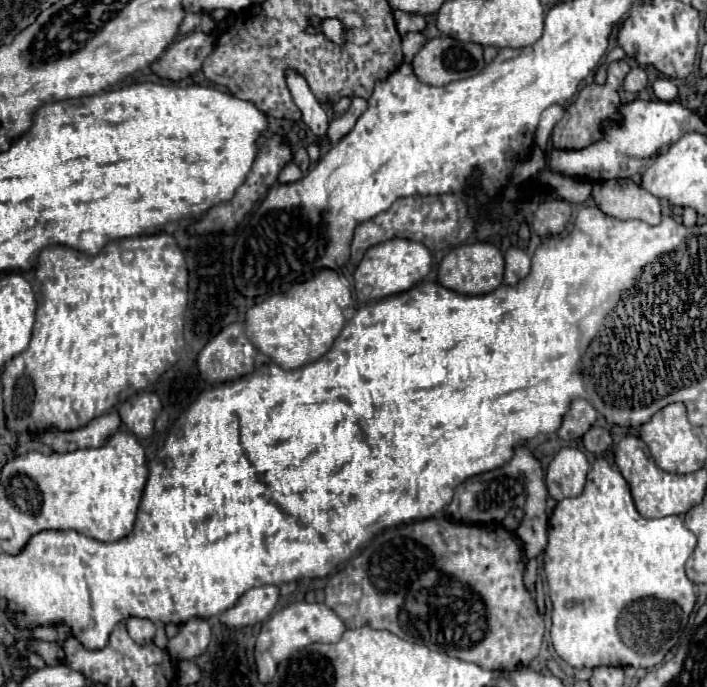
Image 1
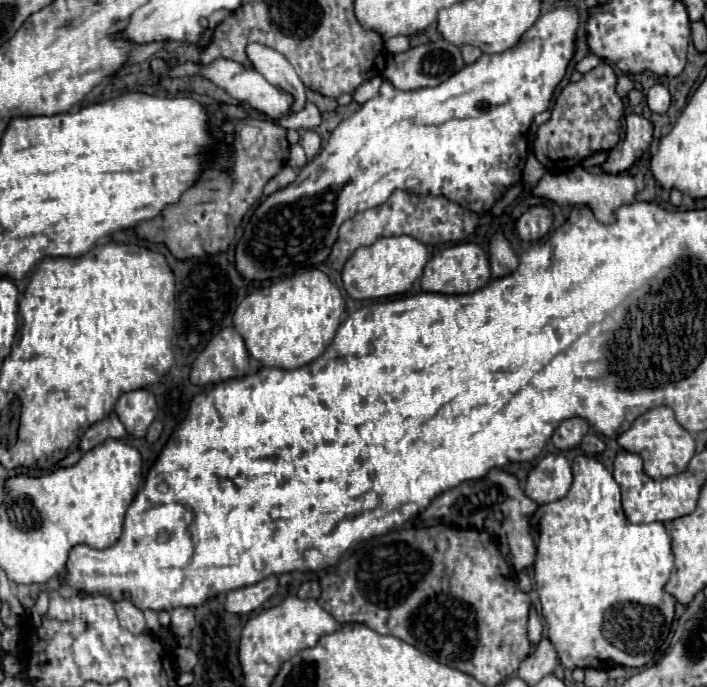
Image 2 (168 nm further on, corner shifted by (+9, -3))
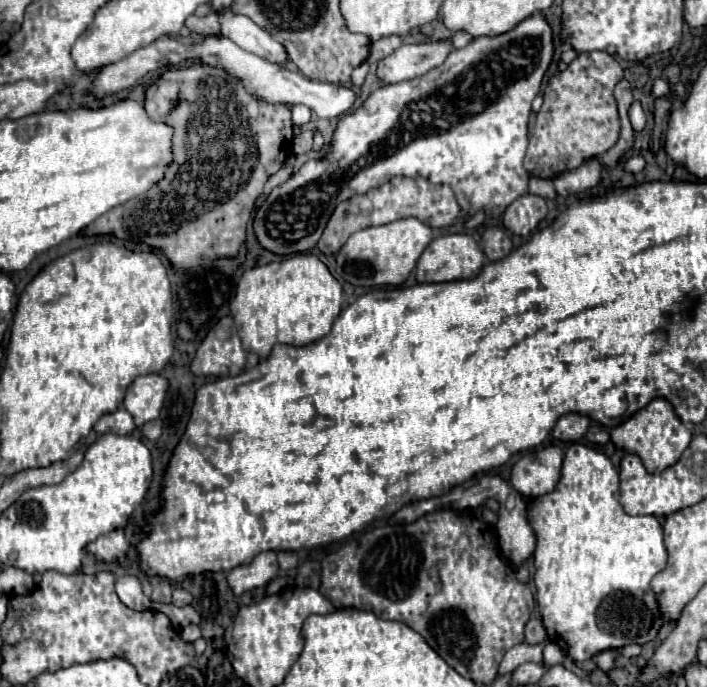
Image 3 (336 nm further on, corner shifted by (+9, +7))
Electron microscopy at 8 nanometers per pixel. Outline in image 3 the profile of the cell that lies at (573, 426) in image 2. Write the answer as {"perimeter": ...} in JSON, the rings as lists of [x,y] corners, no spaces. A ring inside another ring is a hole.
{"perimeter":[[[565,414],[557,420],[553,428],[553,438],[561,442],[575,442],[583,438],[589,428],[589,418],[583,414]]]}

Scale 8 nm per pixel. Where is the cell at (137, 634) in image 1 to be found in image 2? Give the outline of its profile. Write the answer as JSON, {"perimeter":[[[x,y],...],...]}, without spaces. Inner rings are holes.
{"perimeter":[[[121,600],[121,602],[115,602],[115,612],[117,612],[117,618],[119,618],[119,624],[133,632],[133,634],[141,634],[145,630],[145,618],[143,618],[143,612],[137,610],[129,600]]]}

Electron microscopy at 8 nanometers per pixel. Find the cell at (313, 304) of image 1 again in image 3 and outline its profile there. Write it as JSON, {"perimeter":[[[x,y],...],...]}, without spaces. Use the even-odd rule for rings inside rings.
{"perimeter":[[[293,254],[281,262],[247,270],[231,302],[231,316],[245,350],[267,358],[275,344],[305,346],[327,336],[341,312],[342,298],[341,284],[315,254]]]}

